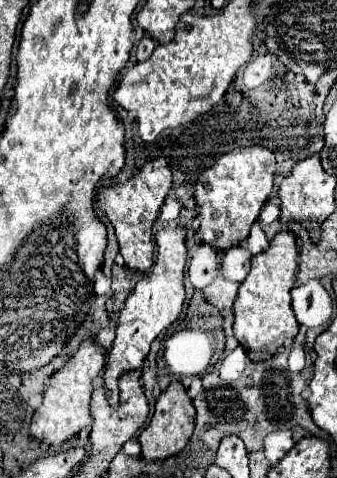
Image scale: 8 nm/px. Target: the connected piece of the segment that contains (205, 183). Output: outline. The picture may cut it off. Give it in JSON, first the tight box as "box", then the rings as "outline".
{"box":[194,145,274,251],"outline":[[[260,145],[234,149],[222,155],[210,169],[206,169],[198,177],[194,187],[194,199],[200,217],[198,235],[202,243],[208,243],[218,251],[226,251],[230,247],[240,245],[248,237],[252,223],[258,219],[262,205],[268,201],[272,193],[274,171],[274,153]]]}

